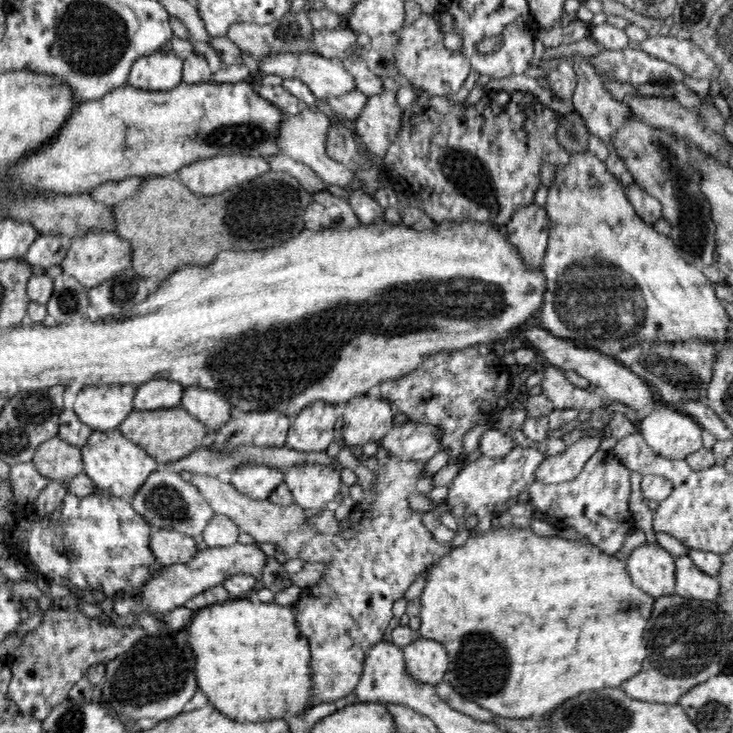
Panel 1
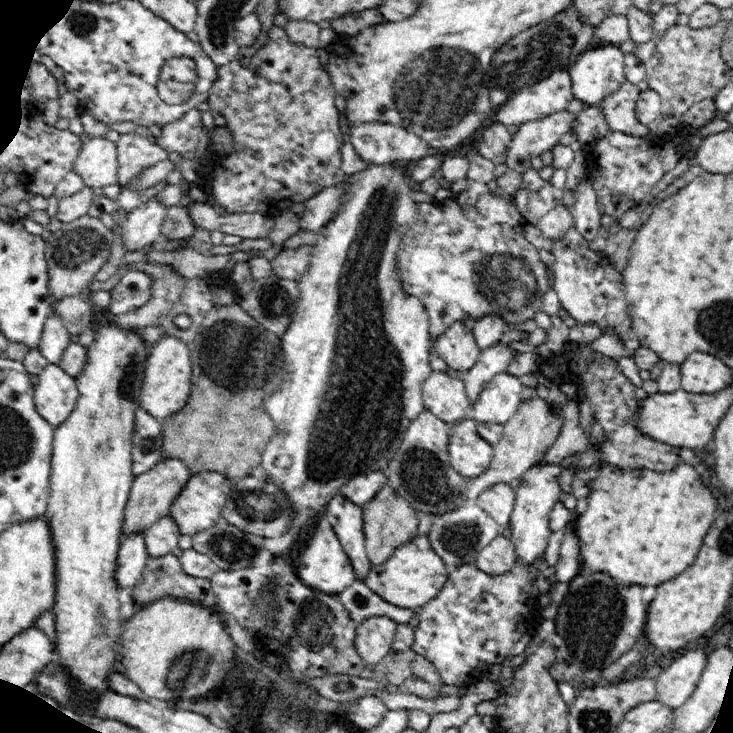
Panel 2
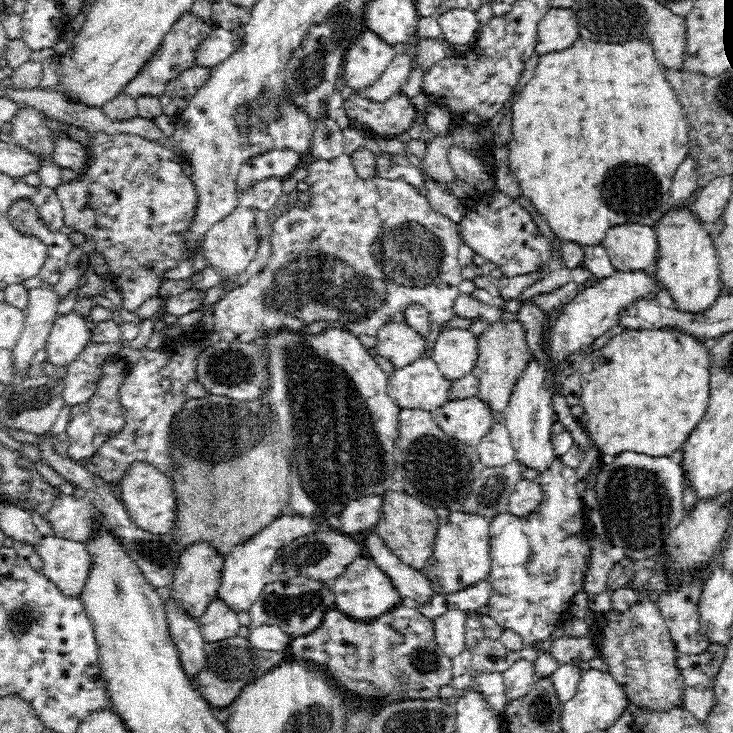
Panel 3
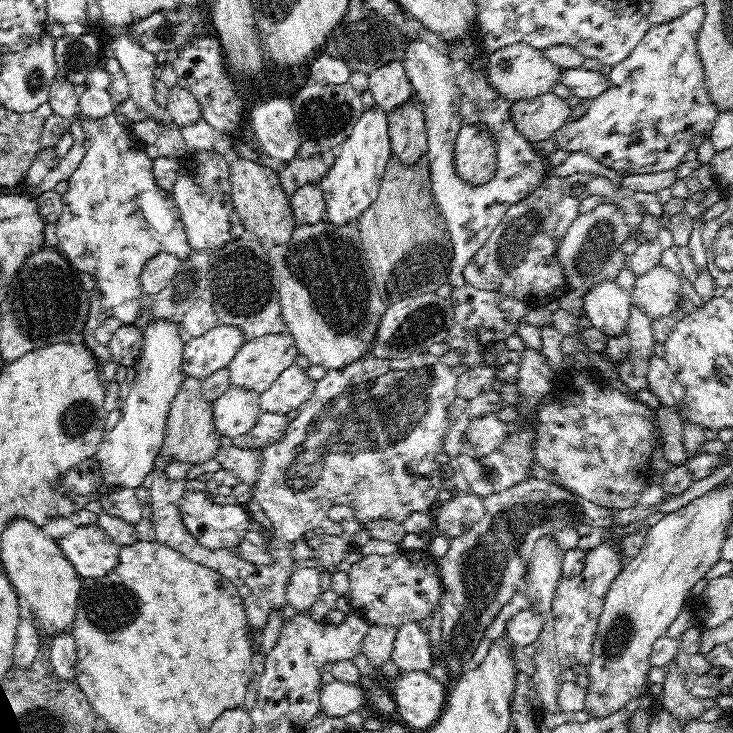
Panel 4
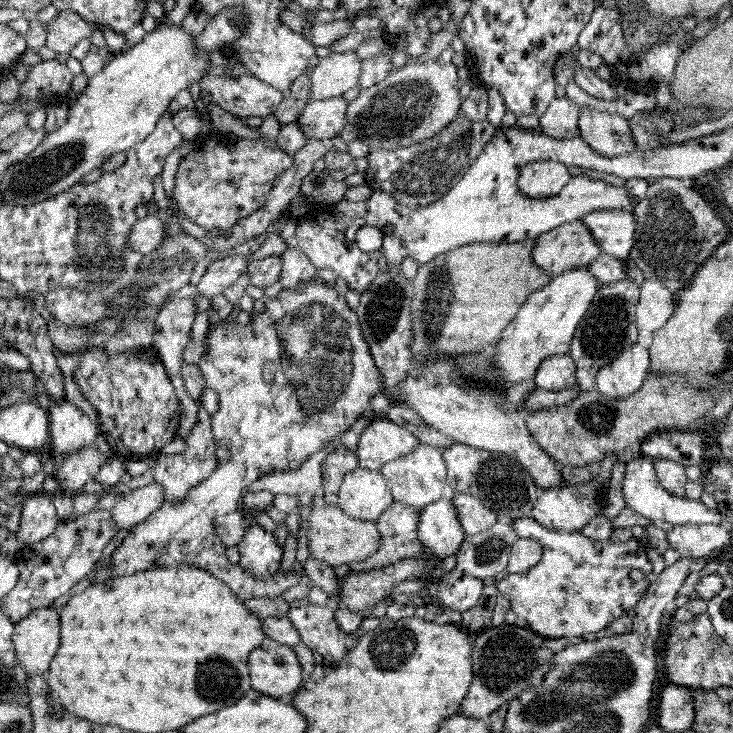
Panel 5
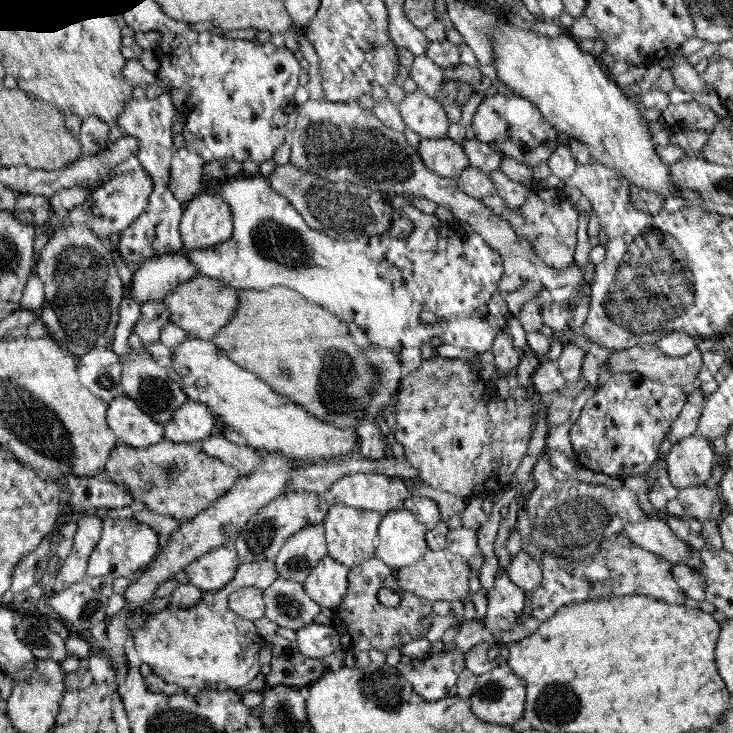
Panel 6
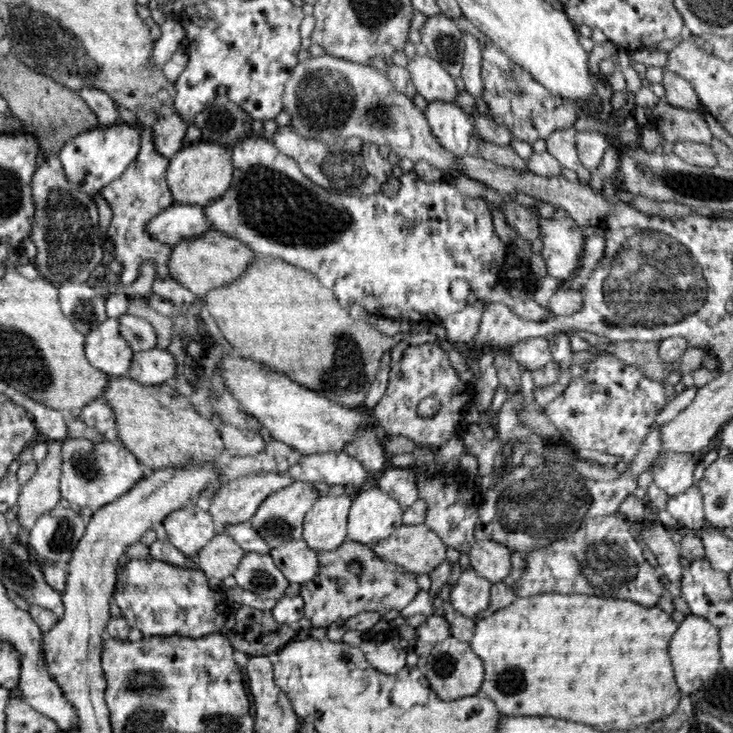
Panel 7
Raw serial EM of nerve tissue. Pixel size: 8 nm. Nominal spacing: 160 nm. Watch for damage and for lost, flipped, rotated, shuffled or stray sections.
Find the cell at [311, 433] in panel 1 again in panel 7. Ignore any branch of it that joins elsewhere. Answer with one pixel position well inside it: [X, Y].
[326, 526]

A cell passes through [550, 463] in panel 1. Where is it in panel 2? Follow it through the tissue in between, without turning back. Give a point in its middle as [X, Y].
[587, 218]

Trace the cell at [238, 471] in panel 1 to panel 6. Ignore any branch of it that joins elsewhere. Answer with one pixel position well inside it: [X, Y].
[326, 585]

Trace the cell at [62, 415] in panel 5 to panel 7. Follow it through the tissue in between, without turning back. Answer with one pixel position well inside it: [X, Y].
[675, 473]

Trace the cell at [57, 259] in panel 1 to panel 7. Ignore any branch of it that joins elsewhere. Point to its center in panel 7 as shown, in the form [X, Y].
[183, 221]

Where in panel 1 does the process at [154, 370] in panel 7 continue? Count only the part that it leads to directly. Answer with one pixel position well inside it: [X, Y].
[208, 407]

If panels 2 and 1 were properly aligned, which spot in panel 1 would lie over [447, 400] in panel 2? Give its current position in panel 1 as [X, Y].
[306, 443]

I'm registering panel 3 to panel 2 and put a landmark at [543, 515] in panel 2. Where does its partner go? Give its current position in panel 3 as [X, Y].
[546, 448]

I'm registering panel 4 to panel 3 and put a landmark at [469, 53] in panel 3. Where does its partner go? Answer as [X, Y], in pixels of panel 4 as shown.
[321, 662]

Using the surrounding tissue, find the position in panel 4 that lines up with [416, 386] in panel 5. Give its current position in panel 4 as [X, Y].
[333, 340]

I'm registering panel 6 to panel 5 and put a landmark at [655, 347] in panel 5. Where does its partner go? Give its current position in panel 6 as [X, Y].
[95, 410]

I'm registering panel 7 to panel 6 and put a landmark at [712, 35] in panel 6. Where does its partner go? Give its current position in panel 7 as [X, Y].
[697, 30]

